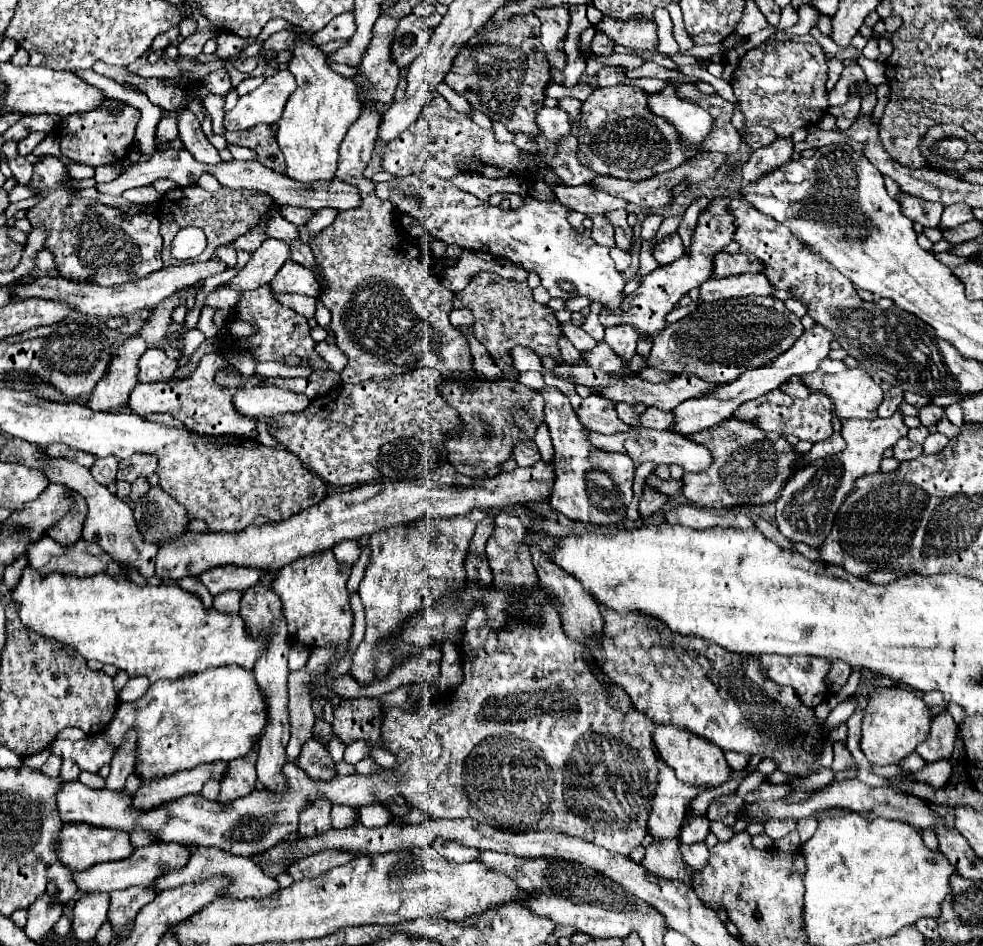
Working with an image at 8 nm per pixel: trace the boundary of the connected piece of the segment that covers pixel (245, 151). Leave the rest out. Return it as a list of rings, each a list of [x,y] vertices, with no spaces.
[[[228,146],[228,150],[232,152],[232,156],[236,160],[258,160],[256,152],[250,152],[250,148],[242,148],[242,146]]]

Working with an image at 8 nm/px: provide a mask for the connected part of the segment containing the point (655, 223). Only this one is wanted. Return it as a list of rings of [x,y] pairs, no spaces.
[[[650,214],[650,216],[646,216],[644,222],[642,222],[642,234],[640,234],[640,236],[652,242],[652,240],[656,238],[656,232],[658,232],[662,220],[664,220],[664,218],[658,216],[658,214]]]

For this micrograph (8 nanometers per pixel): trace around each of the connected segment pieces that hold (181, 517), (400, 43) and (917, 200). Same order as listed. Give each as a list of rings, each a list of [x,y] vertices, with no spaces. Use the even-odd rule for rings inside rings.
[[[160,486],[150,488],[150,492],[134,506],[134,518],[142,536],[154,544],[186,532],[190,520],[186,510],[162,492]]]
[[[416,14],[404,16],[398,24],[398,30],[396,30],[396,36],[392,42],[394,60],[398,62],[398,66],[406,66],[416,56],[420,56],[422,50],[426,48],[426,44],[430,42],[432,32],[434,30],[426,24],[424,18],[416,16]]]
[[[900,192],[896,200],[902,208],[902,214],[908,216],[912,222],[920,222],[924,228],[938,228],[938,230],[942,230],[946,242],[950,242],[950,244],[956,242],[956,240],[950,240],[952,230],[940,228],[940,216],[942,216],[942,210],[944,210],[942,204],[926,202],[920,196],[910,196],[908,192]]]

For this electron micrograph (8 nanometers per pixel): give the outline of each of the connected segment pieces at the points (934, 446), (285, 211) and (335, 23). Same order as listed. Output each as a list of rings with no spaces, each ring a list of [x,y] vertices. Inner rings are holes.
[[[930,434],[926,440],[924,440],[924,444],[922,444],[922,448],[924,448],[924,454],[936,454],[936,452],[940,452],[942,448],[946,448],[946,444],[948,444],[950,440],[944,436],[944,434]]]
[[[283,206],[280,212],[288,222],[292,222],[292,224],[296,224],[296,226],[306,224],[306,222],[312,218],[312,214],[314,214],[311,209],[296,206]]]
[[[344,12],[344,14],[336,16],[330,24],[326,24],[320,32],[310,34],[310,42],[320,46],[330,40],[346,40],[352,34],[354,34],[354,16],[352,16],[352,12]]]

